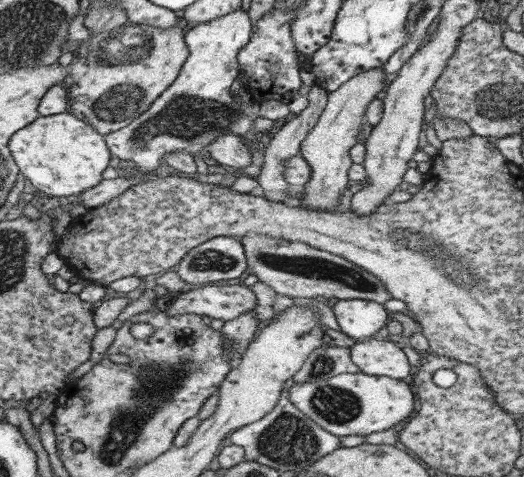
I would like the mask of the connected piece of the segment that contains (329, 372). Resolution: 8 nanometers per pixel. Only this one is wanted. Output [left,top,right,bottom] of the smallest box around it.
[293,345,360,382]

